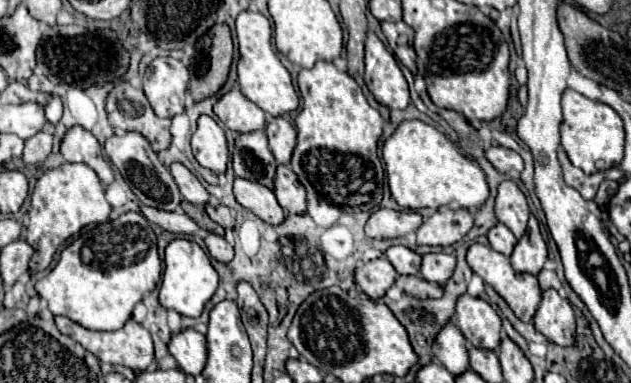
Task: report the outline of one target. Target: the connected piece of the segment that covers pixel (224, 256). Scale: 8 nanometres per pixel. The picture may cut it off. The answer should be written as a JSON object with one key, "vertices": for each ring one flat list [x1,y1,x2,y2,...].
{"vertices":[[209,234,209,236,205,238,205,244,207,244,207,248,209,248,209,256,215,258,217,262,227,264,227,262,233,260,233,248,227,244,227,240,225,240,223,236,219,236,219,234]]}

